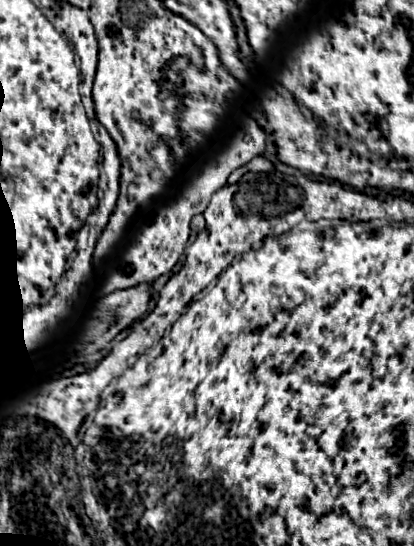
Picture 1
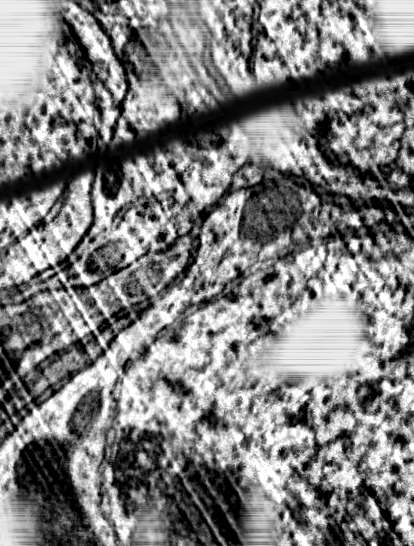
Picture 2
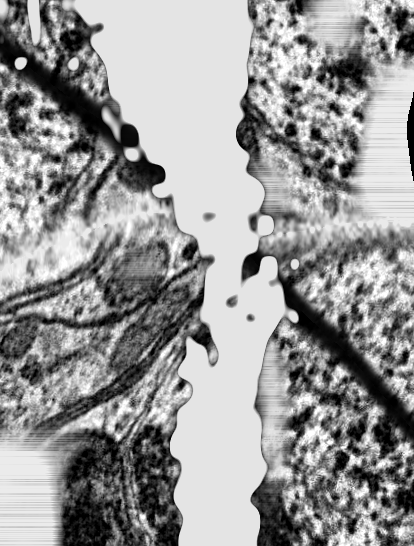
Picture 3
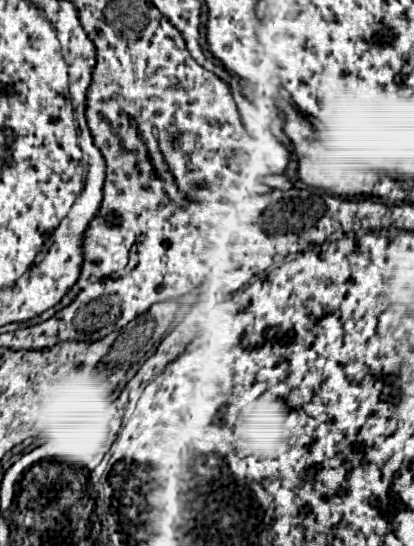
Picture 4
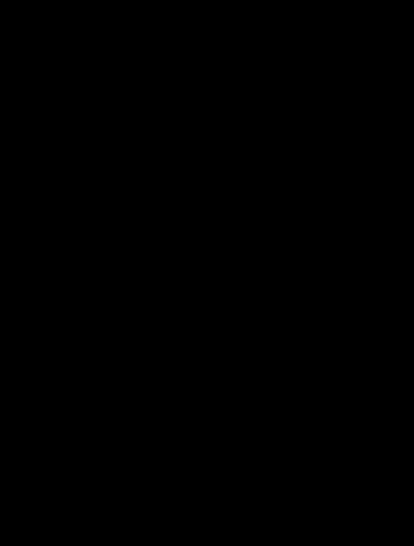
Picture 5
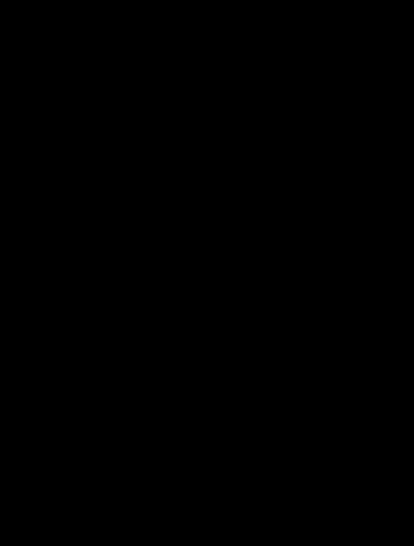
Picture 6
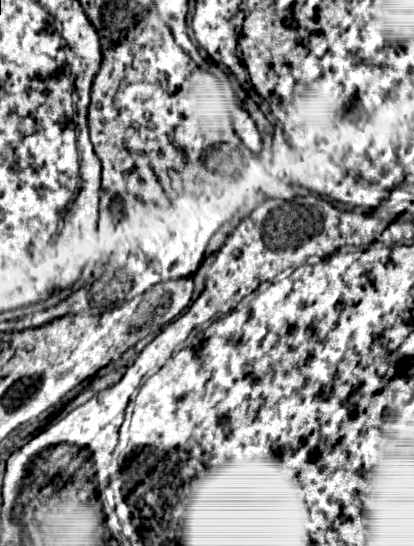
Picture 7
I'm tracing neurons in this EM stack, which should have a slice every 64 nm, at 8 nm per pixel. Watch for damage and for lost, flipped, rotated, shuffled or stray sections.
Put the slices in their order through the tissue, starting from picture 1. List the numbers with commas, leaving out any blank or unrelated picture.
1, 3, 4, 7, 2

